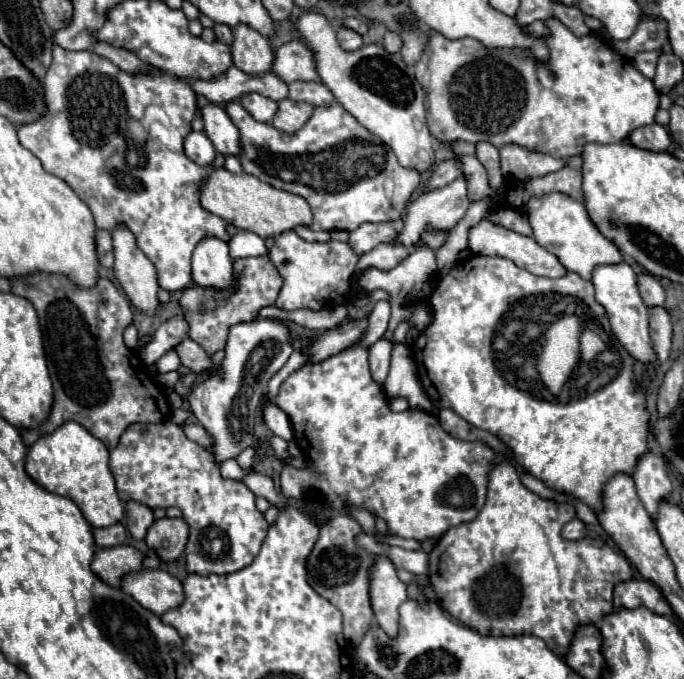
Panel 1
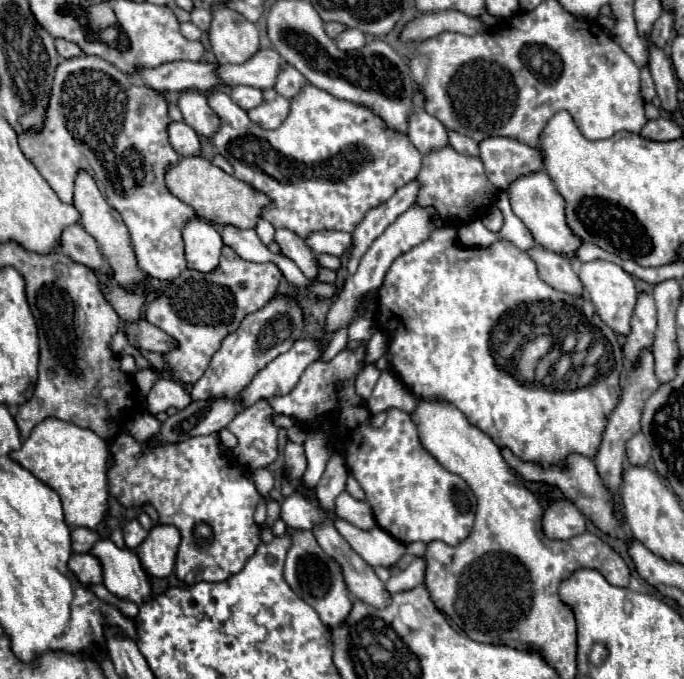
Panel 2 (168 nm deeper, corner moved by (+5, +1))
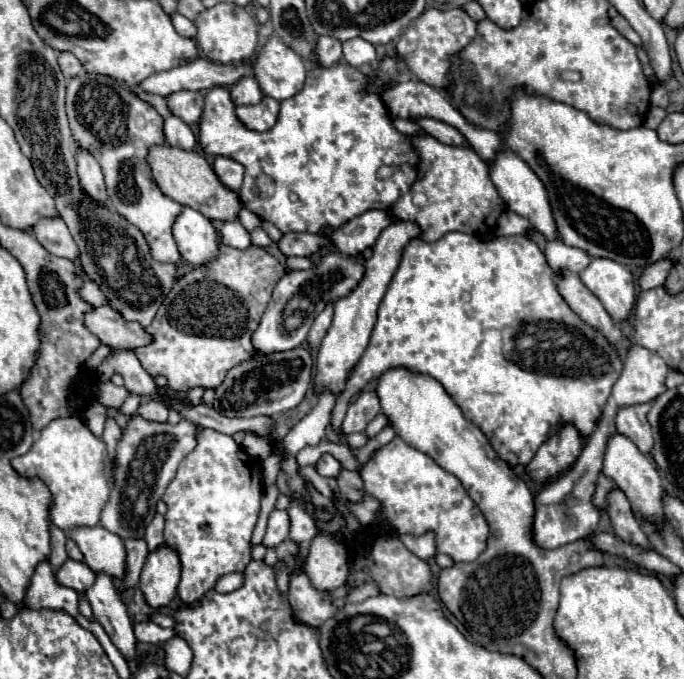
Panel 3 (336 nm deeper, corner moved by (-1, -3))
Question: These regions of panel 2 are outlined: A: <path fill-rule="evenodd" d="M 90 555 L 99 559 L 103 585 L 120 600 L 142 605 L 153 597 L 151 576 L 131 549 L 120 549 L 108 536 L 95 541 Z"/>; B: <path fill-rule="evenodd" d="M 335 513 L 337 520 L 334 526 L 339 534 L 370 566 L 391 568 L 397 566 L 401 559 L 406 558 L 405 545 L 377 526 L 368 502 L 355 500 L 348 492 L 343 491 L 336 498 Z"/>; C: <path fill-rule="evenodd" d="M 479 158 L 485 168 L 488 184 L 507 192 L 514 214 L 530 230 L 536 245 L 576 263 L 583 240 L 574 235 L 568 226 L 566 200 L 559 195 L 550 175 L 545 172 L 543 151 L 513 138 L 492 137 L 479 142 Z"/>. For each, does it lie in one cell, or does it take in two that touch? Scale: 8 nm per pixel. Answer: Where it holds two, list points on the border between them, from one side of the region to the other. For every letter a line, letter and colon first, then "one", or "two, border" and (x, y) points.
A: one
B: two, border (337, 519), (344, 519), (365, 529), (376, 525)
C: two, border (544, 170), (529, 172), (519, 176), (505, 190)

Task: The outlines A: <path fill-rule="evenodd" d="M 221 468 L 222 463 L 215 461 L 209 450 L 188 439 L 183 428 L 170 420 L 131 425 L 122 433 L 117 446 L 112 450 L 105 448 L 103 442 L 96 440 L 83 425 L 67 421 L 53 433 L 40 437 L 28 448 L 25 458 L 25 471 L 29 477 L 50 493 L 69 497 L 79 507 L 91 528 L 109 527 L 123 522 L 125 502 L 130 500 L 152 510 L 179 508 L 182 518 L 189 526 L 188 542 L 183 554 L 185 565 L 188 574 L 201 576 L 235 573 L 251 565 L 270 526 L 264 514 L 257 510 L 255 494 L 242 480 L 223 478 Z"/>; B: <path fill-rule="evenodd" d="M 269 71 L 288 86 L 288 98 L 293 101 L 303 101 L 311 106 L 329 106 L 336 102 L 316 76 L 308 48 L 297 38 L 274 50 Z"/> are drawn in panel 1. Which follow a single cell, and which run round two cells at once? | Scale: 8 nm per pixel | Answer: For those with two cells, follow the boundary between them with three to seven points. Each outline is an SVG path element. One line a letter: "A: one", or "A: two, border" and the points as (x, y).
A: two, border (110, 450), (108, 458), (109, 470), (114, 478), (116, 492), (124, 503)
B: two, border (319, 82), (317, 80), (297, 79), (292, 80), (287, 85)

